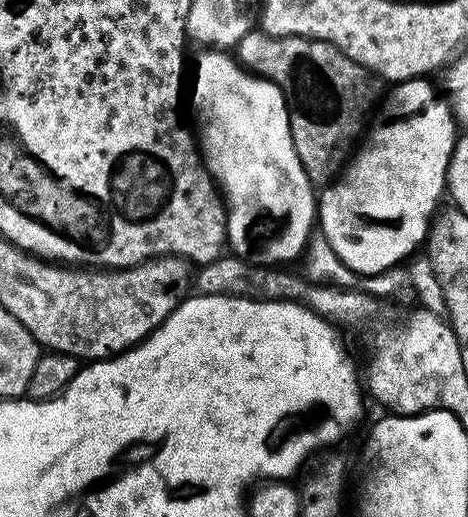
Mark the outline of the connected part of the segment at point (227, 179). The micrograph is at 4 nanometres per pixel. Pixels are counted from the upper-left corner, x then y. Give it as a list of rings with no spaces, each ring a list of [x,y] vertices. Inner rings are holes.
[[[204,50],[200,53],[196,60],[196,77],[192,80],[192,104],[196,107],[196,120],[200,123],[198,147],[202,163],[216,181],[228,210],[228,240],[244,248],[239,249],[238,255],[249,265],[291,265],[288,264],[291,260],[301,259],[301,250],[308,247],[314,235],[318,224],[318,196],[294,150],[288,101],[273,80],[249,70],[235,55],[224,50]],[[295,224],[298,248],[284,248],[284,228],[292,228]]]

